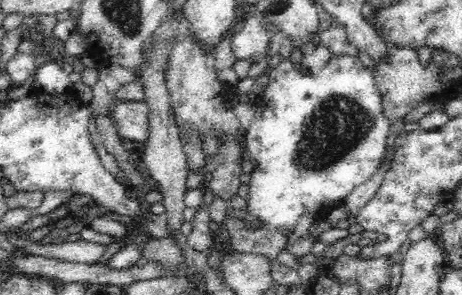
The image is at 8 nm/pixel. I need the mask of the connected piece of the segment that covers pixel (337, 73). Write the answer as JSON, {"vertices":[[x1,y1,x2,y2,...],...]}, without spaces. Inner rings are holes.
{"vertices":[[332,53,329,62,316,75,305,71,302,67,298,67,290,58,286,59,284,57,280,63,269,71,269,82,266,89,264,89,263,96,256,98,253,105,255,115,245,134,246,155,255,159,258,166,248,168,245,177,248,184,245,210,263,223,265,231,270,230,281,233,283,230,290,230,293,232,298,226,297,217,304,212,317,213,323,219,324,215,334,206,334,203,344,200,351,191,362,185,376,171,378,164,382,161,384,151,386,151,386,137,388,137,388,129,390,129,392,121,386,117,386,112,384,112,382,92,376,86,374,70,364,66,358,56]]}

